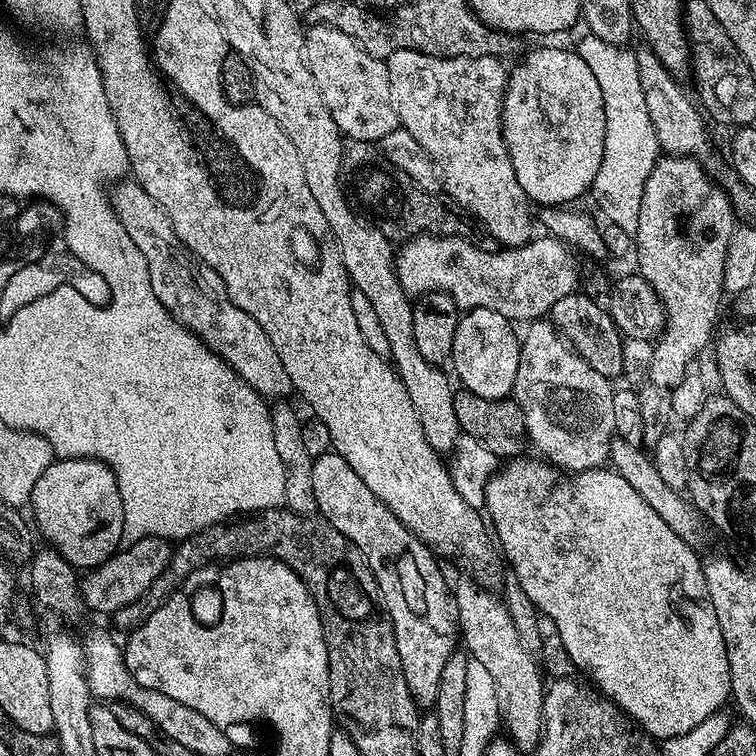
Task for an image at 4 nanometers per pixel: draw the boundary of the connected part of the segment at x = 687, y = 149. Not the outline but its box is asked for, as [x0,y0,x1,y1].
[635,47,708,157]

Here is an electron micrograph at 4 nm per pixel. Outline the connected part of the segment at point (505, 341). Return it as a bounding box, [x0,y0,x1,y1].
[450,307,520,400]

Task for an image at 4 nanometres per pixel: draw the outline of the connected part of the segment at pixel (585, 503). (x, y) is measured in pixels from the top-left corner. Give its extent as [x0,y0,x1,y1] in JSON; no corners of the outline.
[485,459,732,741]

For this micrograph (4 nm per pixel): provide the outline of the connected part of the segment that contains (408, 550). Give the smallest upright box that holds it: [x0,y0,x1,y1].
[312,450,460,710]

